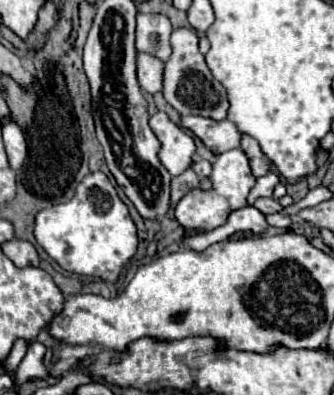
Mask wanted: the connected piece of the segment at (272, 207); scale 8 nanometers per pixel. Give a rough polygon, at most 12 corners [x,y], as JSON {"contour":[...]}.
{"contour":[[258,198],[254,206],[262,214],[282,212],[282,206],[274,198]]}

